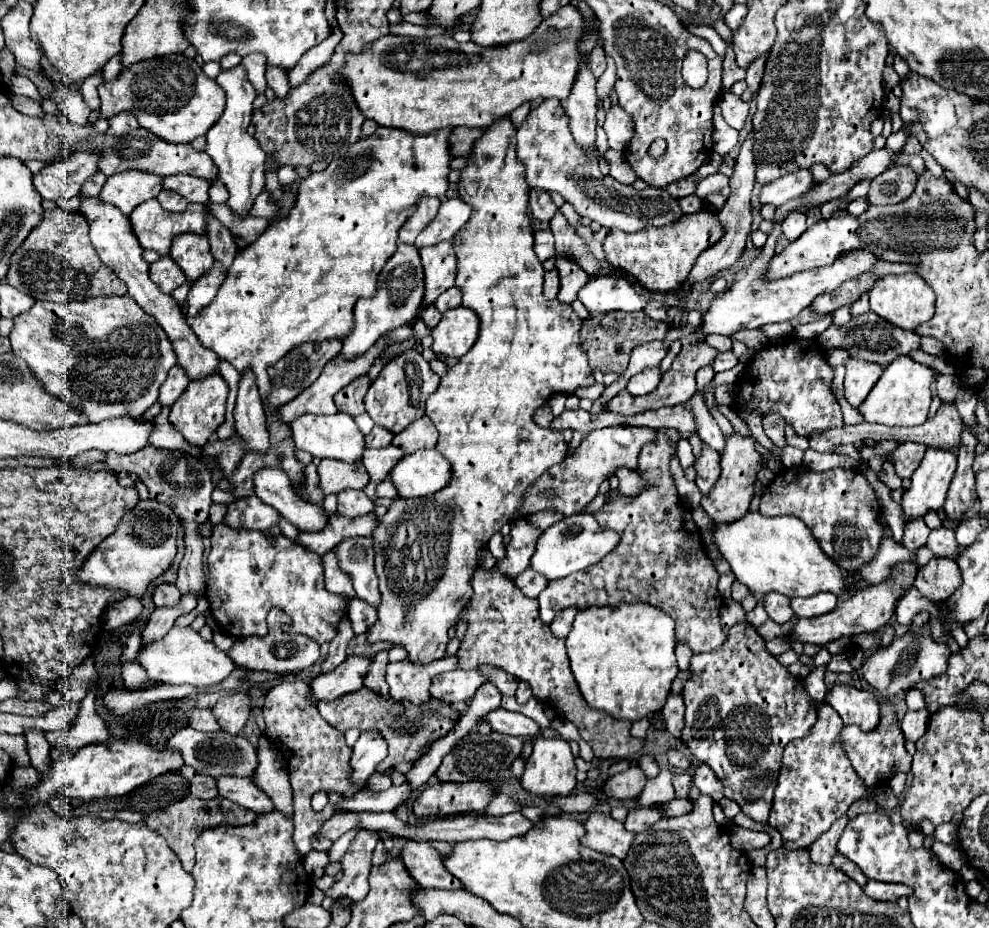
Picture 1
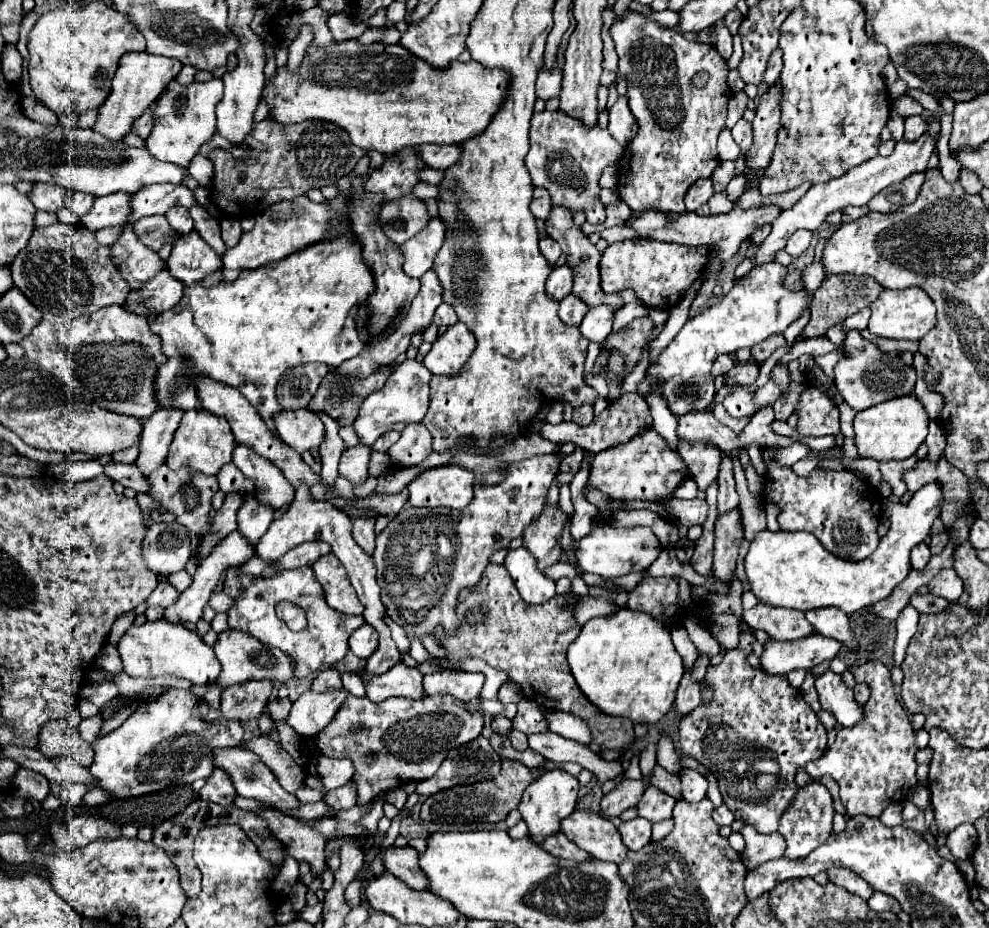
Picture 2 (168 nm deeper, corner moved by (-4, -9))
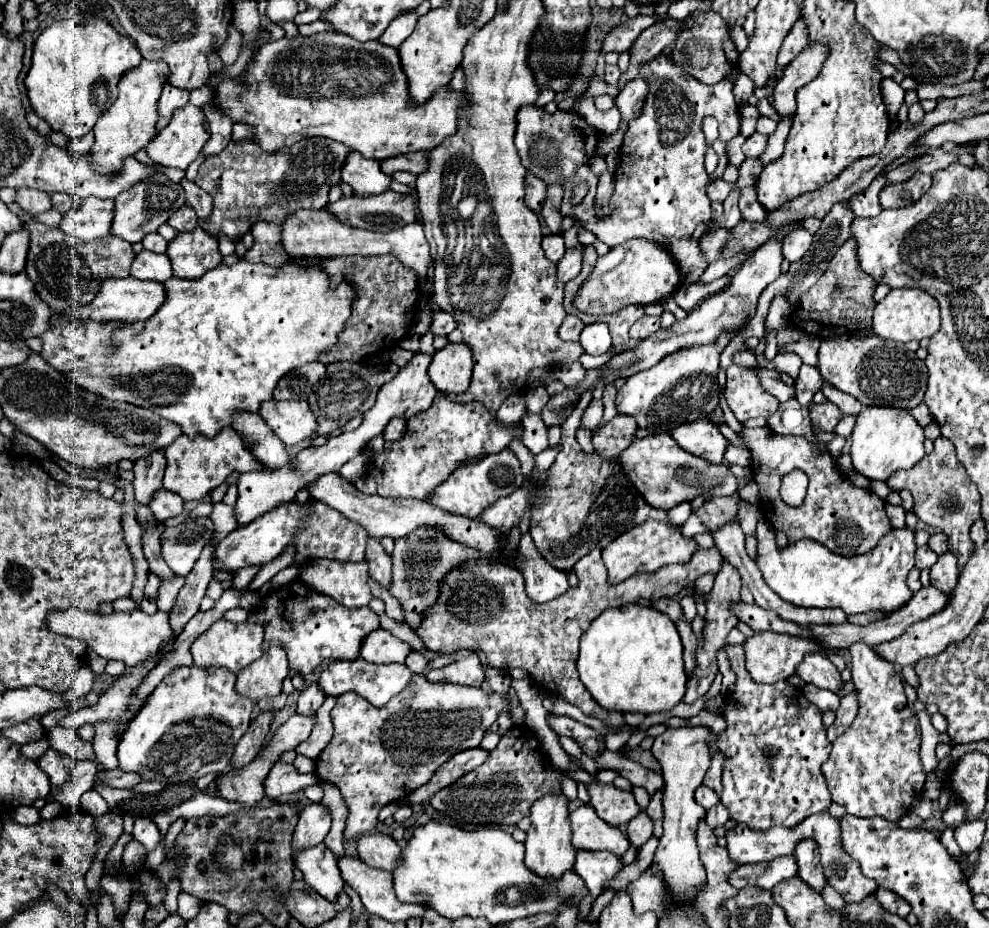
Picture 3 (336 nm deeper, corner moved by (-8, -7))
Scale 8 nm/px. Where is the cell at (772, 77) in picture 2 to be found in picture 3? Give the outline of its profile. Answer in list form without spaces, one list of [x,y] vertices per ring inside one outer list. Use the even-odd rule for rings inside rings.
[[[797,21],[779,49],[779,55],[777,55],[779,69],[787,67],[805,47],[807,47],[807,29],[805,29],[803,21]]]

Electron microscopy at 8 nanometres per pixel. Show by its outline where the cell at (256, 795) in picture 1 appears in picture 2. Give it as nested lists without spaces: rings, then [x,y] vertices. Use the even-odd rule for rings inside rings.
[[[267,809],[259,815],[267,819],[271,831],[275,831],[275,837],[285,845],[287,853],[293,859],[297,859],[299,863],[307,863],[315,877],[323,875],[323,871],[327,869],[327,857],[325,857],[327,839],[323,837],[323,833],[311,829],[299,819],[285,817],[275,809]]]

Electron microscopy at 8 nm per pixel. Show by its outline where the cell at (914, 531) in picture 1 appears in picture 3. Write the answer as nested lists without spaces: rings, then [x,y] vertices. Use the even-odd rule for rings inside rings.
[[[927,545],[917,547],[917,551],[915,551],[915,567],[917,569],[929,569],[935,563],[937,563],[937,555]]]

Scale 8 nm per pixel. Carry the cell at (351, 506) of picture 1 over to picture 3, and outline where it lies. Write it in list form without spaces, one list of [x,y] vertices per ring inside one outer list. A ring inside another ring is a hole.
[[[367,537],[367,553],[365,553],[365,559],[371,561],[371,577],[375,581],[379,581],[385,589],[389,587],[391,583],[391,557],[385,553],[383,545],[379,539],[375,537]]]

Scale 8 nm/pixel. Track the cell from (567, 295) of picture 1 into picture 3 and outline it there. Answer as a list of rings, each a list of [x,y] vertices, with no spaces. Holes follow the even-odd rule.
[[[567,315],[561,329],[559,329],[559,337],[563,341],[579,341],[579,333],[583,331],[583,327],[585,327],[585,323],[579,321],[579,317]]]

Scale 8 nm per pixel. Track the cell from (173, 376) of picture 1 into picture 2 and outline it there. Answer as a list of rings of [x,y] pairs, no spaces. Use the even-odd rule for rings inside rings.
[[[157,411],[145,421],[143,439],[139,443],[139,457],[135,461],[137,469],[145,477],[165,463],[173,433],[181,417],[183,417],[183,411]]]

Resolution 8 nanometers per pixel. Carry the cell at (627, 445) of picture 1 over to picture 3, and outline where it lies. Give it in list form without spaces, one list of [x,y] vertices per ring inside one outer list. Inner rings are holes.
[[[669,433],[635,439],[617,457],[617,461],[619,465],[623,465],[623,473],[627,473],[629,481],[635,485],[635,489],[639,489],[643,499],[657,509],[671,509],[681,501],[695,499],[697,495],[703,495],[705,499],[733,495],[739,489],[739,481],[725,463],[713,465],[701,457],[683,451]]]

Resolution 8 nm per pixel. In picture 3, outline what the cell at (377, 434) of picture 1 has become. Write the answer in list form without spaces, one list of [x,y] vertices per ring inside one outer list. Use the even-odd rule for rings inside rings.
[[[395,417],[395,419],[389,421],[387,429],[383,431],[383,439],[385,439],[387,443],[391,443],[391,441],[399,441],[399,439],[403,439],[405,433],[407,433],[407,421]]]

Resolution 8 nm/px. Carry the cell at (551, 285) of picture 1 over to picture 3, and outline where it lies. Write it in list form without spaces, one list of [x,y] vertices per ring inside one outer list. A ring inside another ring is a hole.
[[[579,245],[577,249],[567,249],[563,259],[557,263],[557,277],[567,283],[573,277],[579,275],[581,271],[581,257],[583,257],[583,247]]]

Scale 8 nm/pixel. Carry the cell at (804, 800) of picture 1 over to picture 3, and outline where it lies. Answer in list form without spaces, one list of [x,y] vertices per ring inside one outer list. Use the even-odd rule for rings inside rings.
[[[813,839],[799,841],[799,845],[795,847],[795,859],[797,859],[797,865],[799,865],[799,877],[809,887],[813,887],[815,891],[821,893],[827,879],[823,875],[821,863],[819,863],[819,847],[815,845],[815,841]]]

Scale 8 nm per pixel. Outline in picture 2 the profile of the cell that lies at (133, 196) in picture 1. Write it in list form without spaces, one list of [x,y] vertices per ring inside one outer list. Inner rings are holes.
[[[105,195],[105,197],[97,197],[89,209],[87,215],[83,215],[79,219],[79,223],[89,229],[89,231],[99,231],[105,227],[113,227],[113,225],[123,225],[127,221],[127,199],[131,199],[131,195]]]

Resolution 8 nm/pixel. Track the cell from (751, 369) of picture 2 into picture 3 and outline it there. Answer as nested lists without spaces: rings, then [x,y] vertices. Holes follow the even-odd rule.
[[[757,367],[757,373],[759,373],[759,381],[763,385],[765,391],[769,391],[771,395],[775,395],[779,401],[787,401],[789,397],[795,395],[795,389],[785,385],[781,379],[779,379],[779,373],[773,371],[773,369],[767,369],[767,367]]]

